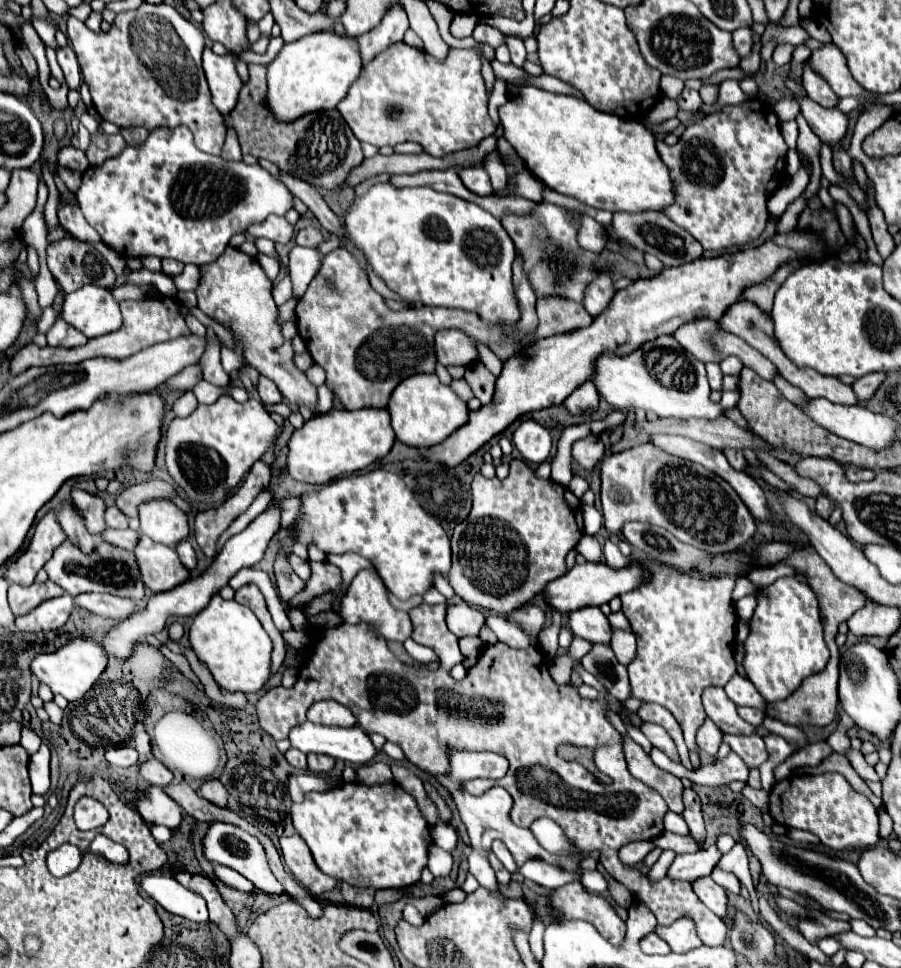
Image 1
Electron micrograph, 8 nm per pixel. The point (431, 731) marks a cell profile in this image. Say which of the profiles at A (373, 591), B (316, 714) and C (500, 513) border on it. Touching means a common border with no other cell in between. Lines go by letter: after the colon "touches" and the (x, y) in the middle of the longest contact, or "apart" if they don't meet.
A: touches (370, 624)
B: touches (336, 702)
C: touches (517, 608)

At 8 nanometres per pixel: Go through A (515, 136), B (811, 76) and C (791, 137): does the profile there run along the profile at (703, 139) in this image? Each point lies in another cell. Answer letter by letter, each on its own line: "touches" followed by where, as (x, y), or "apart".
A: touches (669, 173)
B: apart
C: touches (783, 136)

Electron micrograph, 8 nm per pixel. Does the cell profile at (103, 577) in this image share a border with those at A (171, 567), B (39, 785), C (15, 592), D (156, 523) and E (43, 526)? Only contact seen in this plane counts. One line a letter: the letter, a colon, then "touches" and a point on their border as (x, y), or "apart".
A: touches (139, 572)
B: apart
C: touches (57, 585)
D: apart
E: touches (52, 553)

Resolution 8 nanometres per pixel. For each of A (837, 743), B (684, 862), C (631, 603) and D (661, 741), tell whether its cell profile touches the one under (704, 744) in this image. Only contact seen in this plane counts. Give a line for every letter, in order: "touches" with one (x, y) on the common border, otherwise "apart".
A: apart
B: apart
C: touches (695, 734)
D: apart

